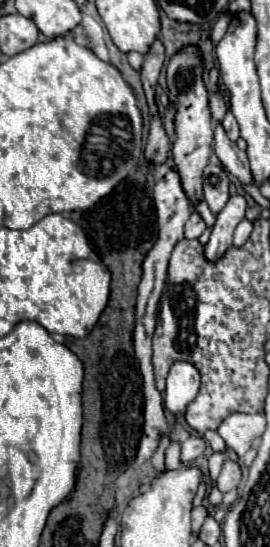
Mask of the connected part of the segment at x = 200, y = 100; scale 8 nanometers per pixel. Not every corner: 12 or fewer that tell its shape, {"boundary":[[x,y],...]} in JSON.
{"boundary":[[199,50],[177,52],[167,86],[177,96],[173,144],[183,190],[195,208],[213,146]]}

